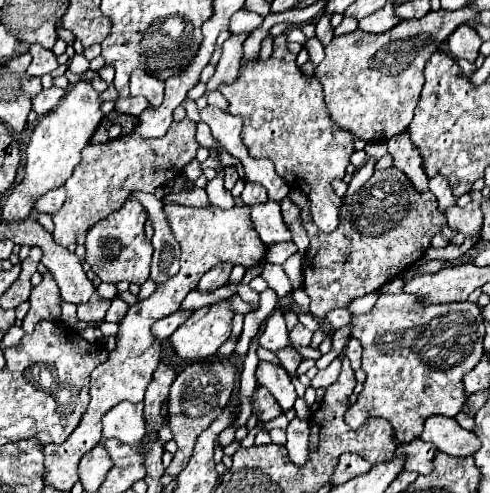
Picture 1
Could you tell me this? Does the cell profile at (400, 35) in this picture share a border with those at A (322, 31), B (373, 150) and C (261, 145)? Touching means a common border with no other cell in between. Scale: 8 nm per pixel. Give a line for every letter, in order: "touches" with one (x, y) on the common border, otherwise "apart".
A: touches (331, 40)
B: touches (376, 140)
C: touches (328, 109)

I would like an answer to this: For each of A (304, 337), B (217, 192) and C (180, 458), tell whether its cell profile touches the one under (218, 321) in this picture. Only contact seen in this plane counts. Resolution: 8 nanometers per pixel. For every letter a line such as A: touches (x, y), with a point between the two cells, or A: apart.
A: apart
B: apart
C: touches (201, 358)

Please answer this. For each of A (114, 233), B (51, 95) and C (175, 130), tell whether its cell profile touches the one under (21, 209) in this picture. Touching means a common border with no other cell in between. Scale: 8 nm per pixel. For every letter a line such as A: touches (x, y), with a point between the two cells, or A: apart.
A: apart
B: touches (56, 105)
C: touches (76, 166)

